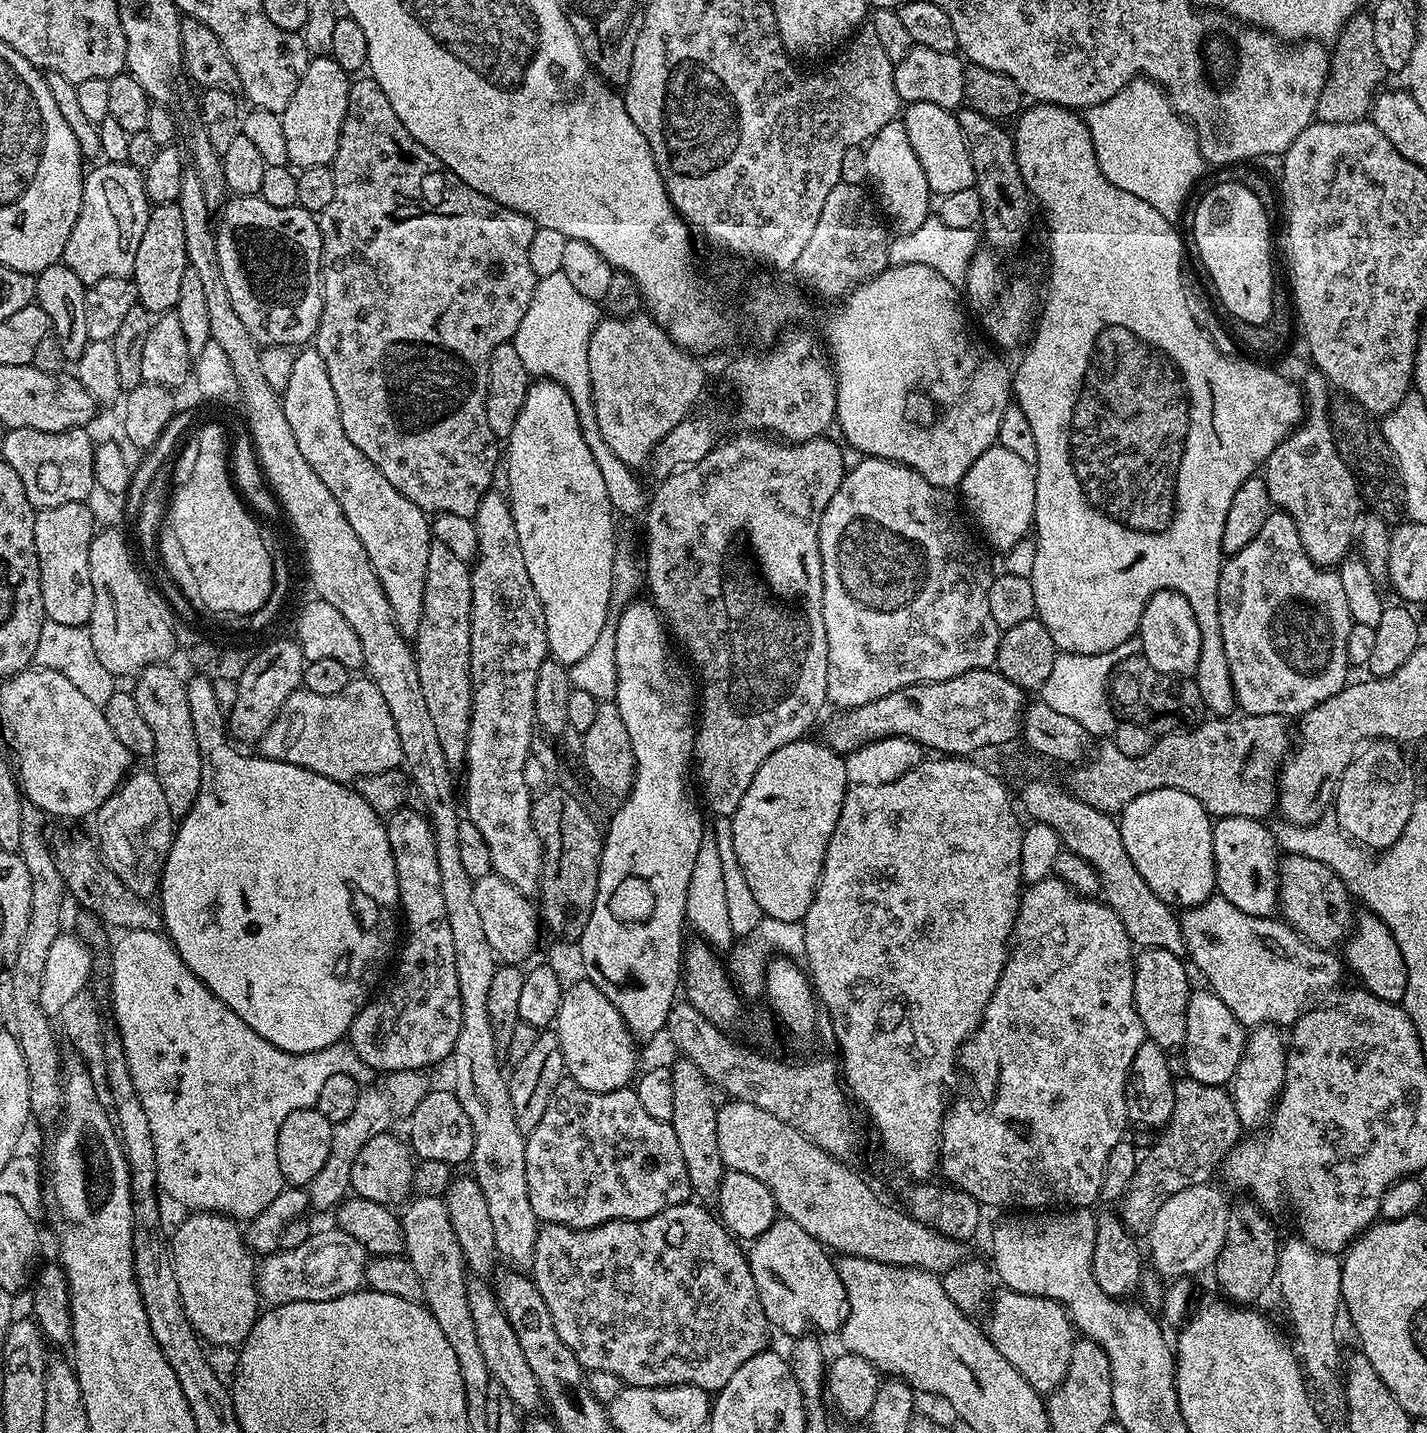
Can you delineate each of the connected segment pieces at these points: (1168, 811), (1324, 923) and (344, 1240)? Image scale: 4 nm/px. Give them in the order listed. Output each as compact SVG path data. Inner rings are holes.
M1177 788L1150 790L1146 794L1138 794L1119 813L1118 823L1122 834L1122 846L1126 846L1126 854L1130 854L1130 862L1138 866L1138 874L1146 878L1146 886L1162 898L1162 902L1171 904L1175 909L1187 910L1197 908L1216 892L1216 867L1214 866L1214 846L1212 845L1213 817L1190 794Z
M1285 855L1280 862L1280 899L1279 911L1284 911L1283 919L1296 935L1304 937L1316 948L1336 950L1347 941L1354 932L1354 897L1348 888L1330 870L1314 858Z
M329 1227L329 1232L313 1231L302 1246L294 1250L277 1250L263 1257L256 1274L256 1289L265 1305L290 1302L326 1302L359 1292L366 1284L366 1269L370 1254L356 1238L342 1229Z

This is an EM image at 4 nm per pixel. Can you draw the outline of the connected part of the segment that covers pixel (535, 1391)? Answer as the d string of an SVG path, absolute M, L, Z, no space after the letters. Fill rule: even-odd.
M484 1278L469 1279L466 1302L470 1302L470 1316L474 1318L478 1346L481 1347L482 1355L486 1358L486 1366L490 1370L492 1379L499 1382L506 1390L506 1394L510 1394L517 1408L528 1414L535 1413L539 1409L536 1407L542 1404L538 1378L534 1378L534 1370L530 1370L529 1364L526 1363L526 1354L522 1346L518 1346L518 1334L514 1334L514 1326L510 1326L489 1281Z

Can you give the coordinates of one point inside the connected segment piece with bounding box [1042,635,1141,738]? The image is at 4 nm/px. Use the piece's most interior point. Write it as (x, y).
(1078, 685)

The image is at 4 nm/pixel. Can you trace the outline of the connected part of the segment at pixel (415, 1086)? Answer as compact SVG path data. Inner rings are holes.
M404 1070L402 1072L389 1072L383 1077L380 1085L377 1083L367 1090L361 1091L358 1106L354 1106L354 1114L332 1129L330 1142L330 1158L326 1158L326 1166L318 1172L315 1178L306 1186L308 1203L313 1209L320 1212L331 1213L340 1201L349 1195L352 1179L350 1170L354 1170L354 1158L358 1158L358 1150L370 1142L372 1136L389 1131L395 1120L407 1121L412 1111L426 1098L430 1091L427 1071Z

